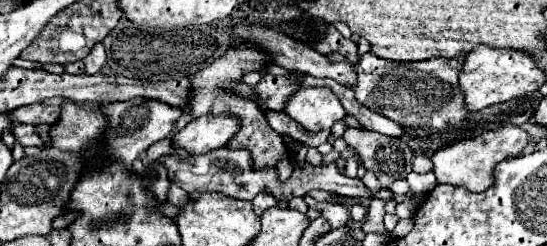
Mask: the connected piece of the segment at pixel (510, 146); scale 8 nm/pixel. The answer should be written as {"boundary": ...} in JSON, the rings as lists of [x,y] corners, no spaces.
{"boundary":[[[503,125],[495,131],[485,131],[483,135],[475,137],[475,139],[463,139],[463,141],[455,141],[451,145],[445,145],[441,149],[437,149],[431,157],[433,161],[433,173],[437,175],[439,183],[451,183],[451,185],[461,185],[469,191],[485,191],[491,185],[491,173],[493,167],[501,161],[501,159],[509,159],[515,157],[523,151],[523,147],[527,145],[527,133],[517,127],[517,125]]]}

